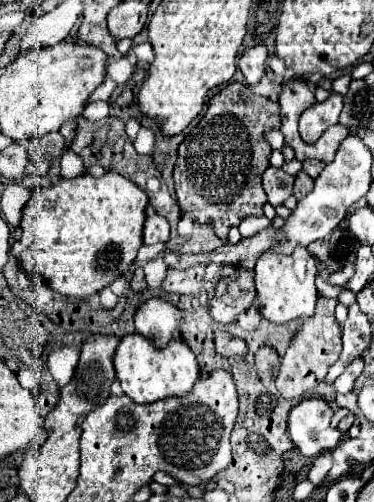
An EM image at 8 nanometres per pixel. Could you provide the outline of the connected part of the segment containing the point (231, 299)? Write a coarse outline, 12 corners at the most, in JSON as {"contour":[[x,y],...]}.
{"contour":[[242,266],[220,280],[210,314],[236,322],[256,300],[254,274]]}

